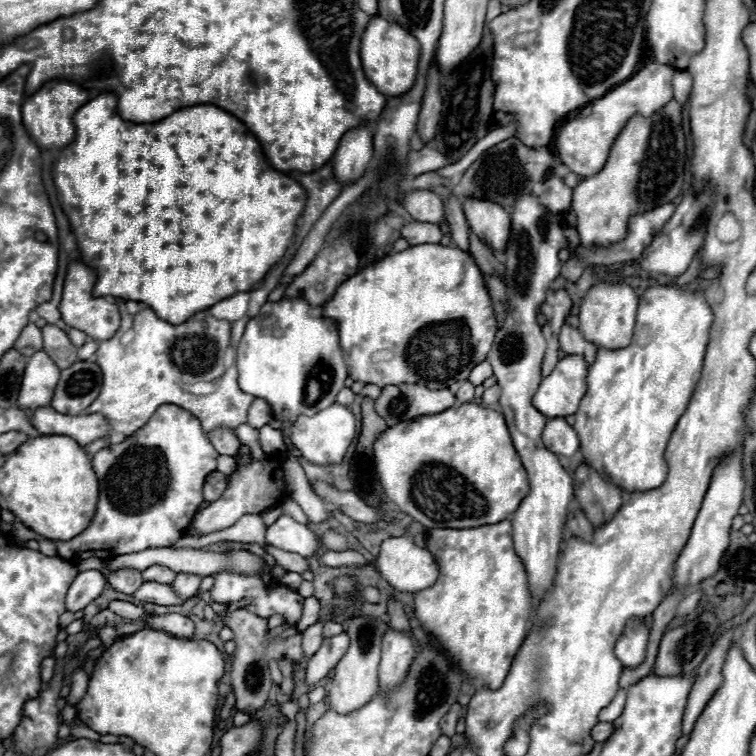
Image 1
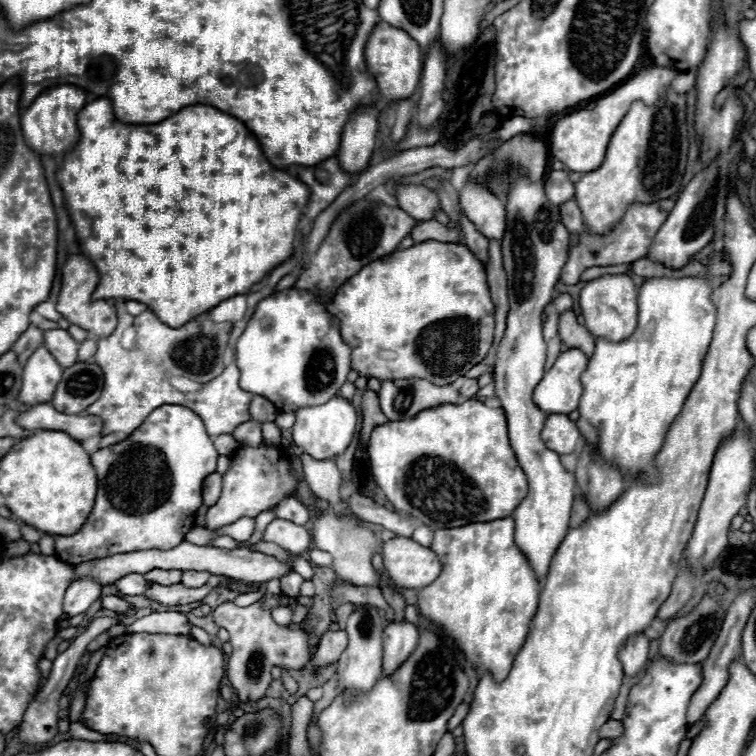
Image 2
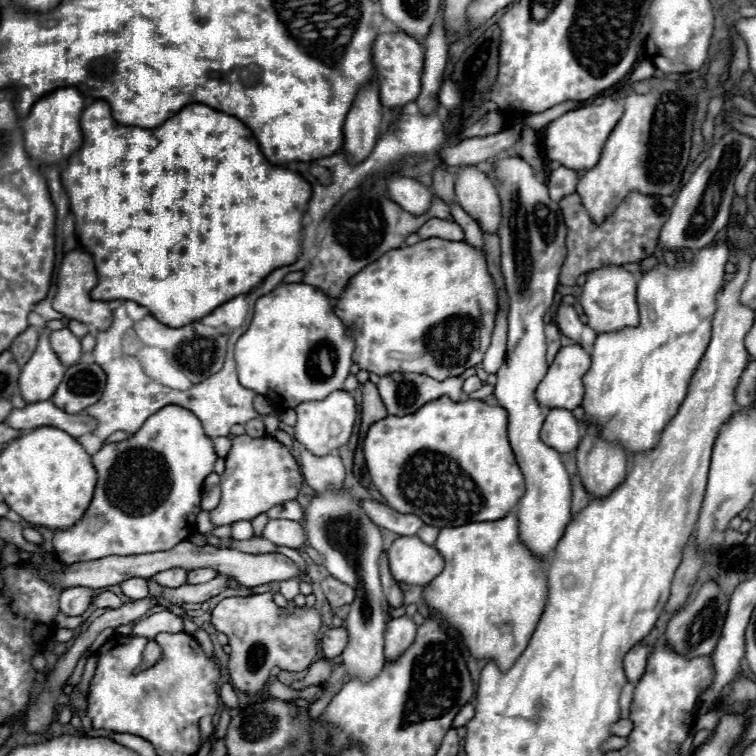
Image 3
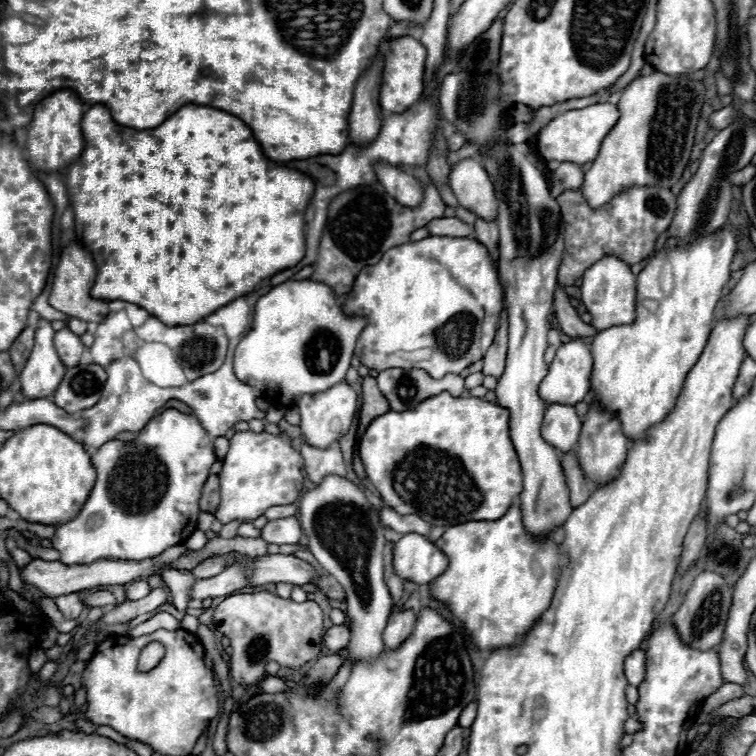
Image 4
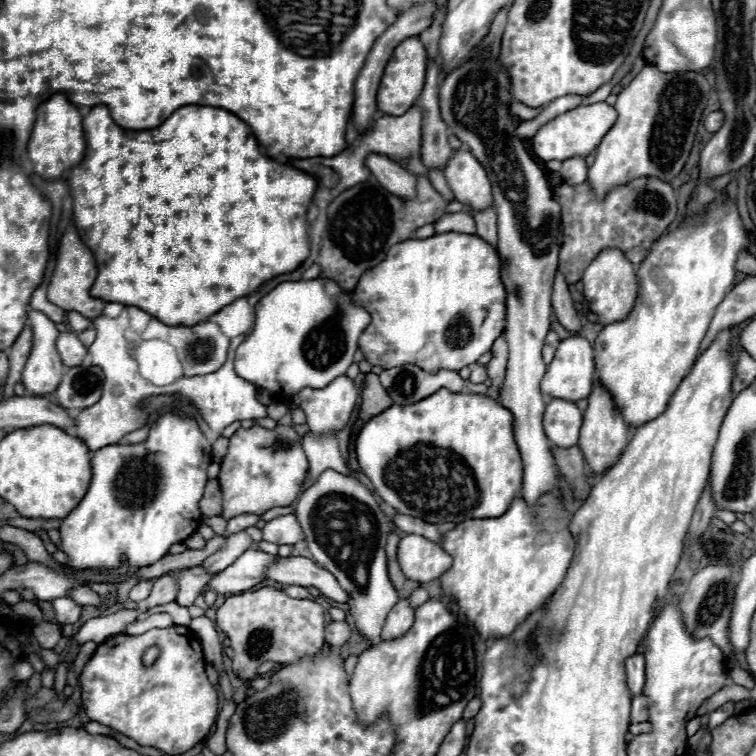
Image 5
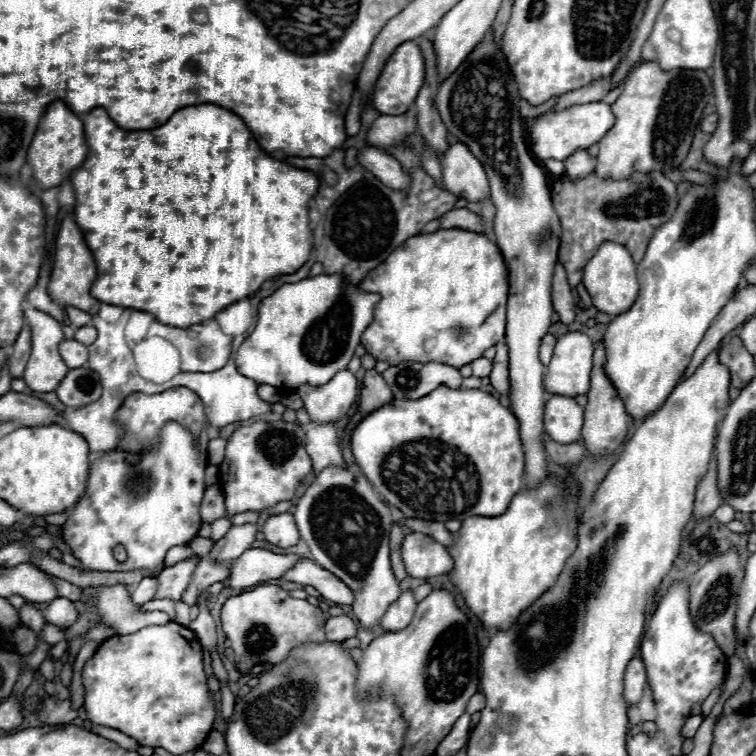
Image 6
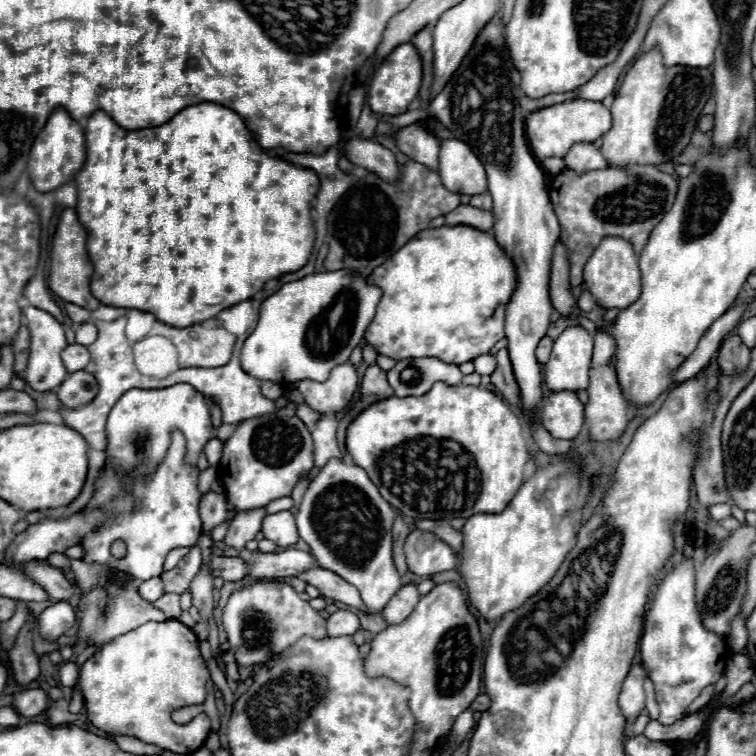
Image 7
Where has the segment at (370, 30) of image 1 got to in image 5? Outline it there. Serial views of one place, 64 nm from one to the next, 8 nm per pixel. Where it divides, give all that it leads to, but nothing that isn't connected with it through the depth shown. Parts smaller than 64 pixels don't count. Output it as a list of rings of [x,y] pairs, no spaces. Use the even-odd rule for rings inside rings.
[[[408,38],[396,46],[392,58],[386,64],[386,70],[384,70],[380,88],[378,88],[378,96],[376,96],[376,104],[382,114],[402,116],[406,110],[410,110],[414,106],[414,102],[420,96],[422,86],[424,86],[426,58],[428,58],[426,48],[422,46],[422,42],[418,38]]]

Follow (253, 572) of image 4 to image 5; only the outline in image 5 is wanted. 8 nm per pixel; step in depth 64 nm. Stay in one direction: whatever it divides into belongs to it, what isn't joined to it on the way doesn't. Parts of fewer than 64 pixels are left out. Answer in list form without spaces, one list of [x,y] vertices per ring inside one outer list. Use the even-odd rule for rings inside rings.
[[[302,556],[280,558],[270,570],[270,580],[276,580],[284,586],[314,586],[320,594],[332,602],[348,602],[348,592],[338,584],[338,580],[324,568],[320,568],[314,560]]]

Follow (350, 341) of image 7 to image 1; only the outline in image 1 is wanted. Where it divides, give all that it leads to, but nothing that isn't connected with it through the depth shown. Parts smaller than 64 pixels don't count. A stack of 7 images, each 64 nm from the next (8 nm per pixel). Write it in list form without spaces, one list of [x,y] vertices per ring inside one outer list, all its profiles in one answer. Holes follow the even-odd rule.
[[[282,298],[278,302],[266,302],[260,312],[246,324],[244,336],[238,344],[238,384],[244,392],[264,398],[276,418],[288,422],[284,434],[290,432],[292,422],[298,414],[314,414],[330,406],[336,400],[336,394],[344,388],[348,378],[348,368],[344,360],[344,350],[338,342],[338,324],[332,318],[322,316],[322,308],[312,308],[302,298]]]

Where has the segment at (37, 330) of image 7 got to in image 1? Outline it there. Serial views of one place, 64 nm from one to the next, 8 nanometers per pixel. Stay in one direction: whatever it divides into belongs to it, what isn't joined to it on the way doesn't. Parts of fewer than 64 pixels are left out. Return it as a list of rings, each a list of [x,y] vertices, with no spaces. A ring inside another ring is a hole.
[[[38,350],[34,356],[28,358],[18,406],[34,410],[34,406],[48,406],[50,398],[54,396],[54,388],[60,378],[60,368],[52,362],[52,358]]]

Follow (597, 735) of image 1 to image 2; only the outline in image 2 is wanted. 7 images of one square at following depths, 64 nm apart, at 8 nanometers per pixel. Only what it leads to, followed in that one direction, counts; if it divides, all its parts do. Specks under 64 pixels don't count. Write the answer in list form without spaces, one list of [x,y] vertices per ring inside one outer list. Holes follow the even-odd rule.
[[[608,720],[600,728],[600,738],[618,738],[624,734],[624,724],[620,720]]]

